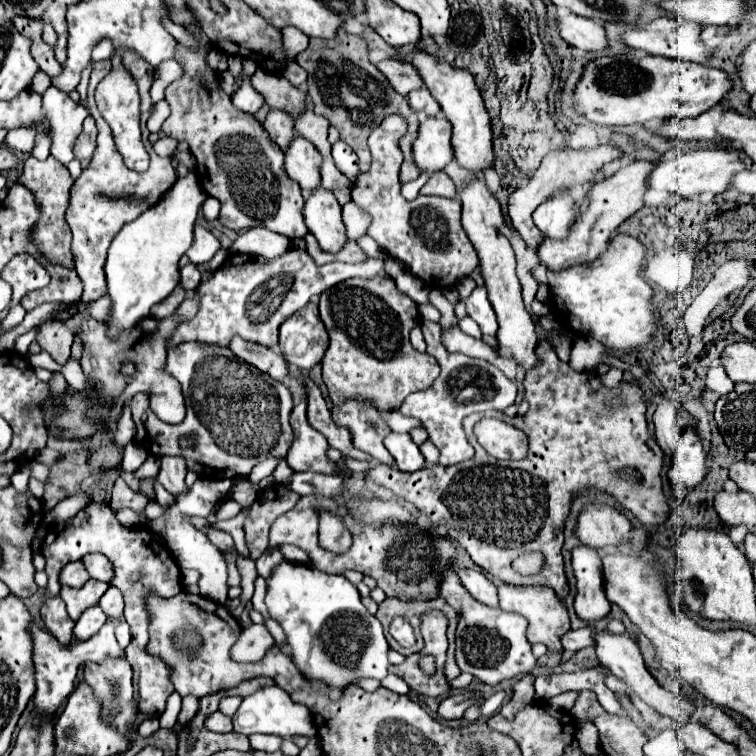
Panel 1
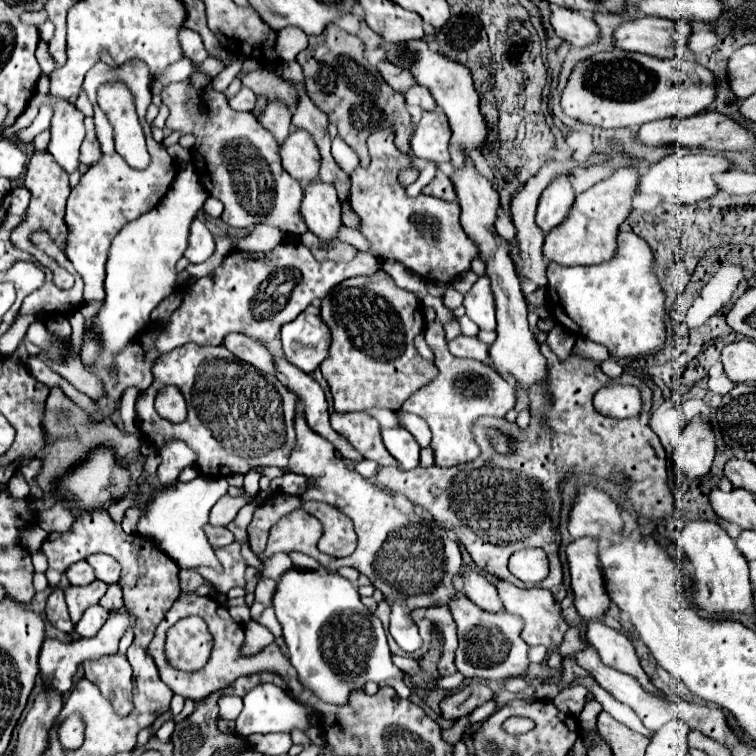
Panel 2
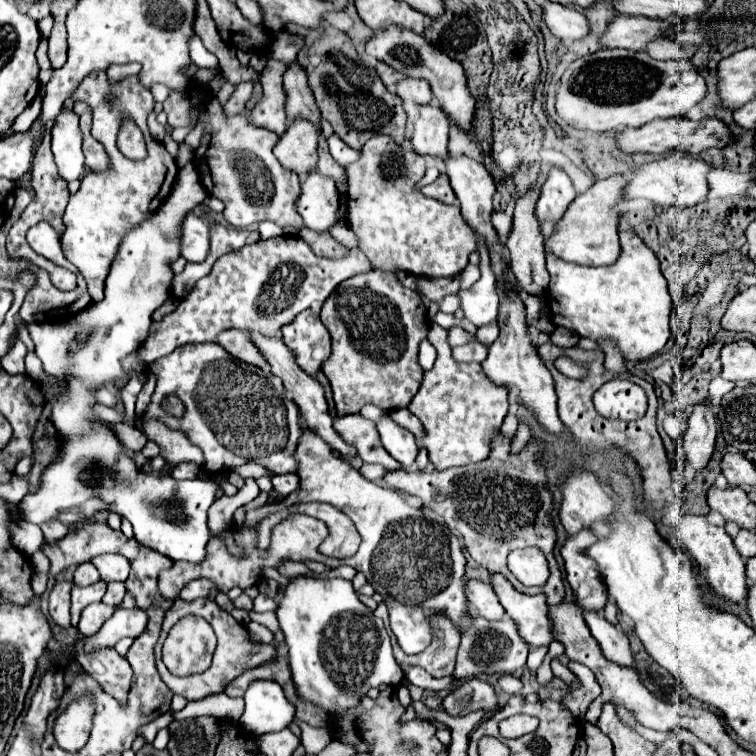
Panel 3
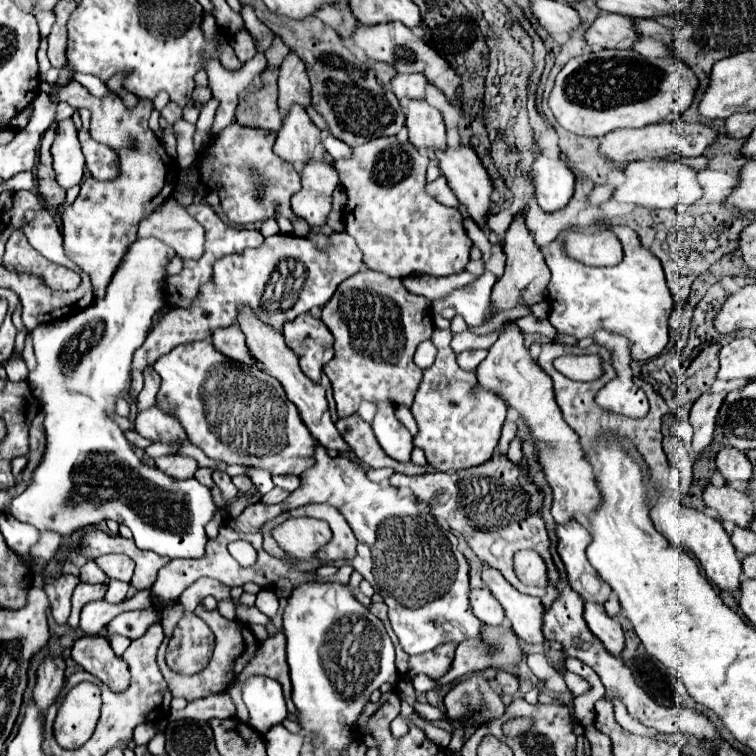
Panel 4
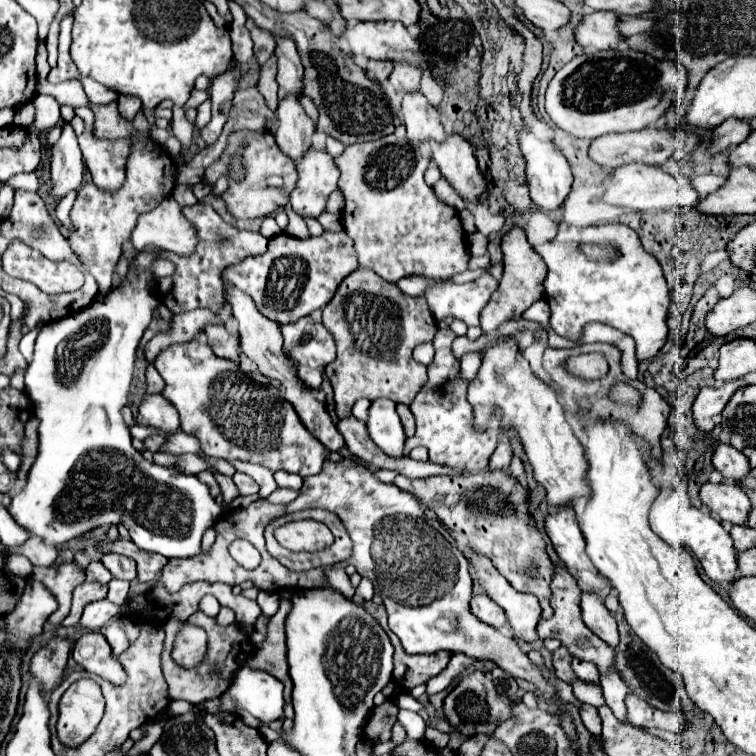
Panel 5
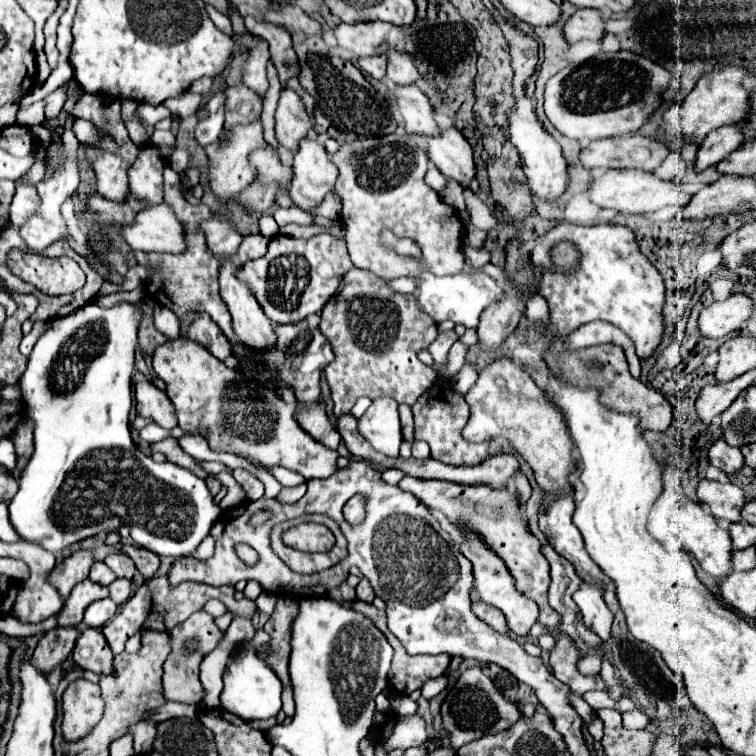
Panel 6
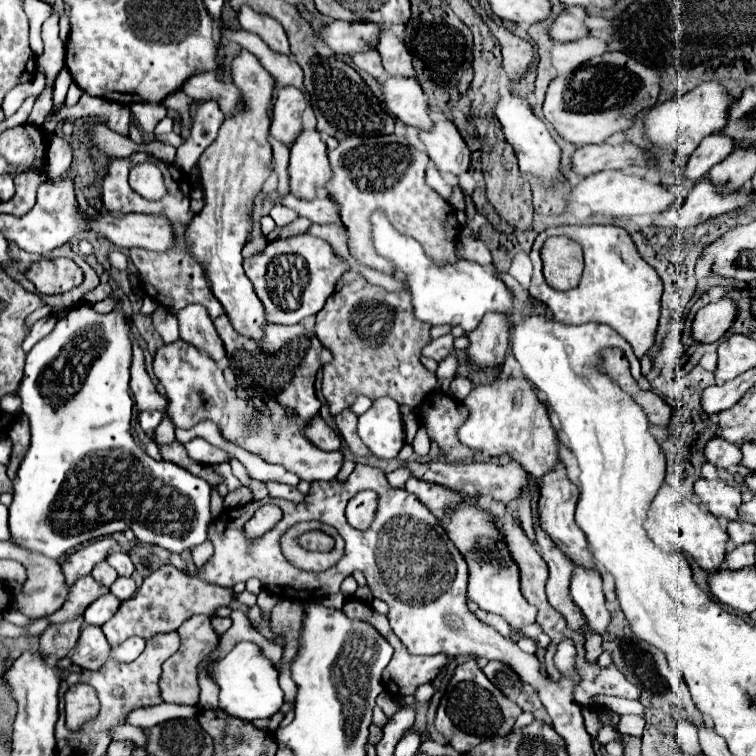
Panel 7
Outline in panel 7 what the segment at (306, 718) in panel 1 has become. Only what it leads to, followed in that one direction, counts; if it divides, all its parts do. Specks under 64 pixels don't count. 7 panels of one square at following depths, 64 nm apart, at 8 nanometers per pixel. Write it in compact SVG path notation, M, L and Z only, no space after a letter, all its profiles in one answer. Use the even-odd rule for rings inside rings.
M256 642L234 644L226 656L208 664L208 674L220 686L220 708L234 718L250 722L256 718L270 718L284 702L284 692L278 684L278 670Z

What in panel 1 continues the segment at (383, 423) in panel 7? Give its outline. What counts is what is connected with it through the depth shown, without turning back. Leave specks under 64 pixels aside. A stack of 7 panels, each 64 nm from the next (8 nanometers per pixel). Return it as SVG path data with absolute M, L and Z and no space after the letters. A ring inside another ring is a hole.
M388 432L384 438L384 446L394 456L398 470L402 472L416 472L424 466L424 458L418 450L418 446L412 442L410 434L398 434Z

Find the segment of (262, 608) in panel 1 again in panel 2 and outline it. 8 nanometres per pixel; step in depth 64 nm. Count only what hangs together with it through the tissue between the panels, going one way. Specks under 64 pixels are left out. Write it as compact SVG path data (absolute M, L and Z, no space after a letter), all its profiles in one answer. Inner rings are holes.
M261 577L254 591L255 601L260 602L266 608L271 606L271 599L274 595L276 586L276 581L269 578Z

